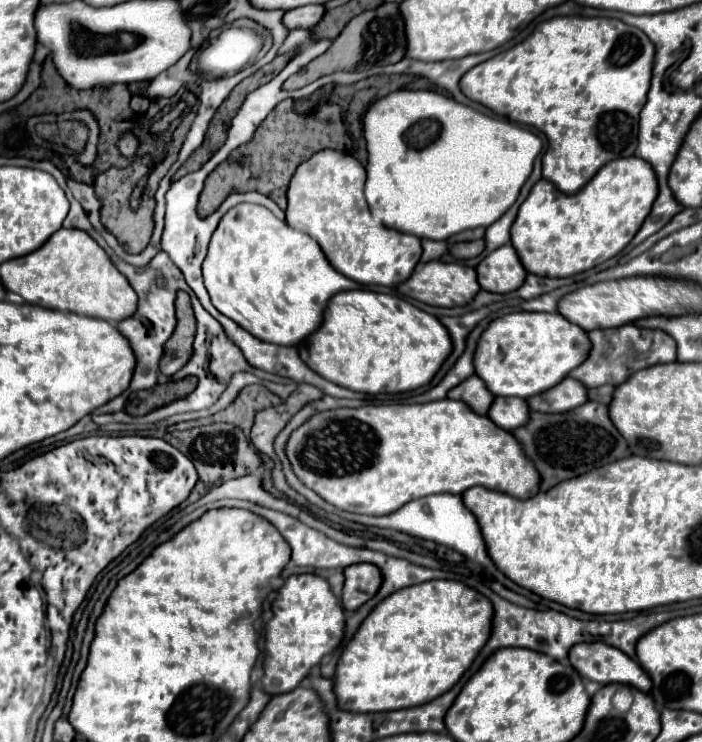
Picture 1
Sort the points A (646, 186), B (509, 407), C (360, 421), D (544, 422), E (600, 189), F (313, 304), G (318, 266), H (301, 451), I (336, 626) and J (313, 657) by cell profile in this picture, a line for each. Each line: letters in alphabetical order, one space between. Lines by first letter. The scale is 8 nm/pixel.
A E
B
C H
D
F G
I J

